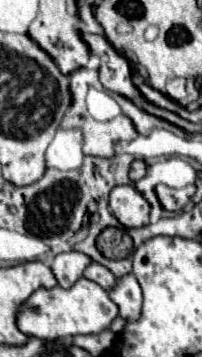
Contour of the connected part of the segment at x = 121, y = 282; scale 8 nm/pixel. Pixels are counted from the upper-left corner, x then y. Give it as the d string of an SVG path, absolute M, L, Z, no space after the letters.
M133 273L117 279L115 289L109 291L109 297L119 307L119 315L125 321L137 321L141 317L141 287Z

